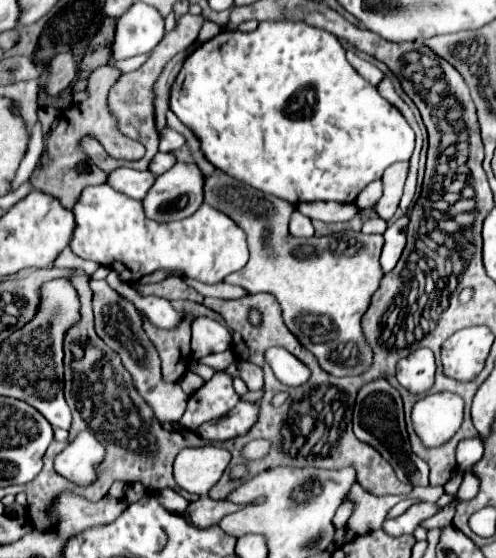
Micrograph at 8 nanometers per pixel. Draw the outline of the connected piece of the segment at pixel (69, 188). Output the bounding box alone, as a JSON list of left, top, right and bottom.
[32,65,120,207]

